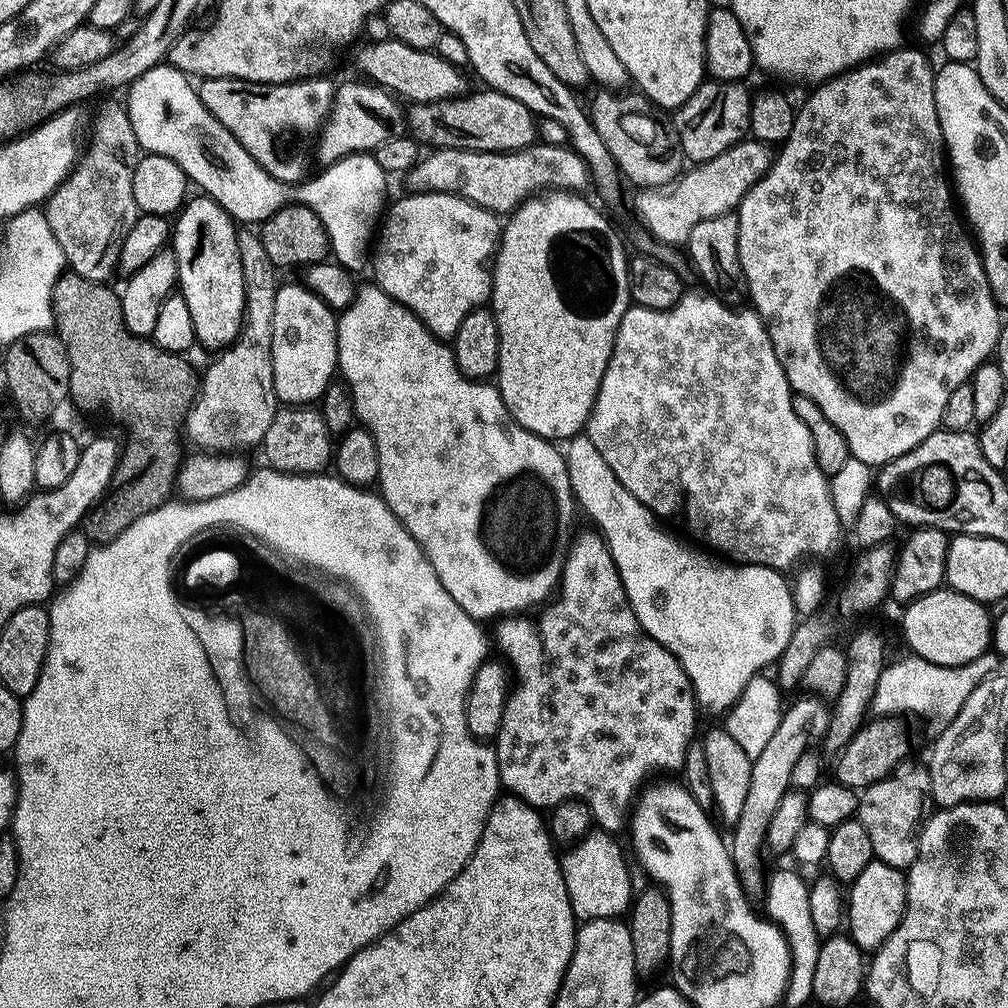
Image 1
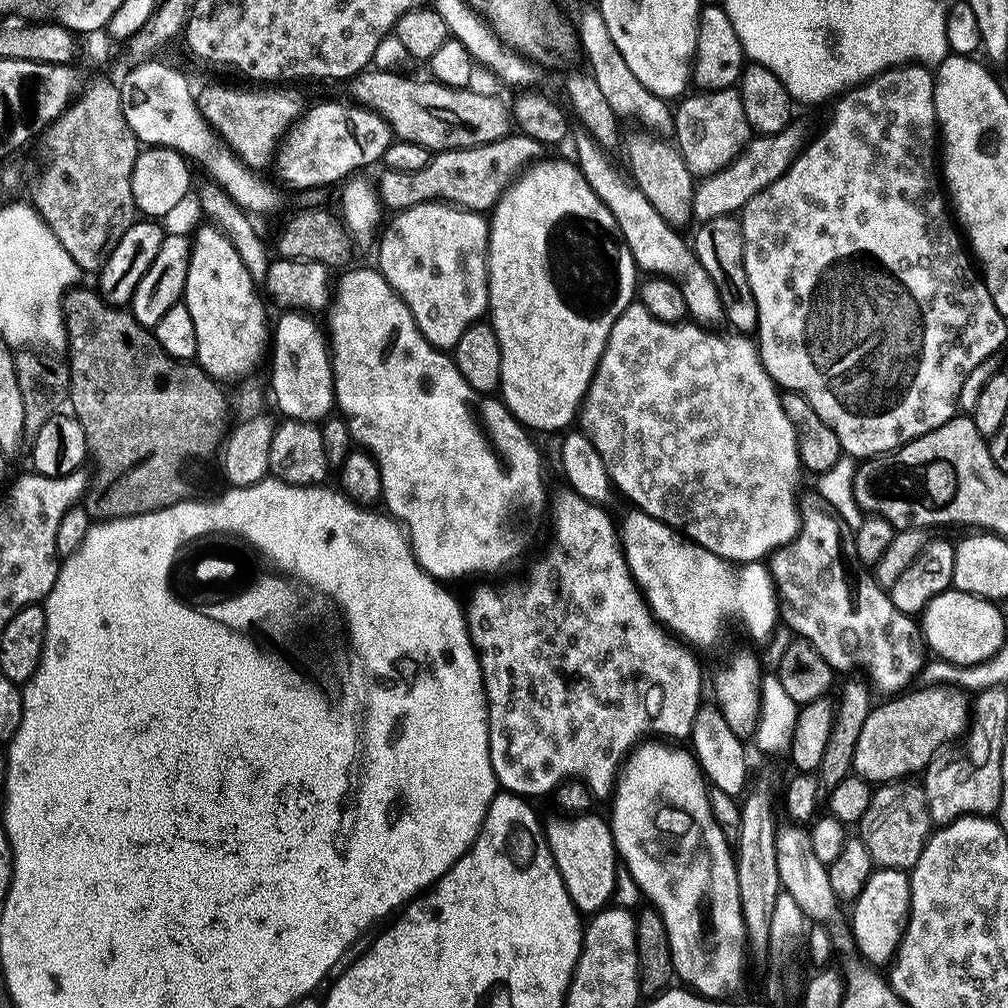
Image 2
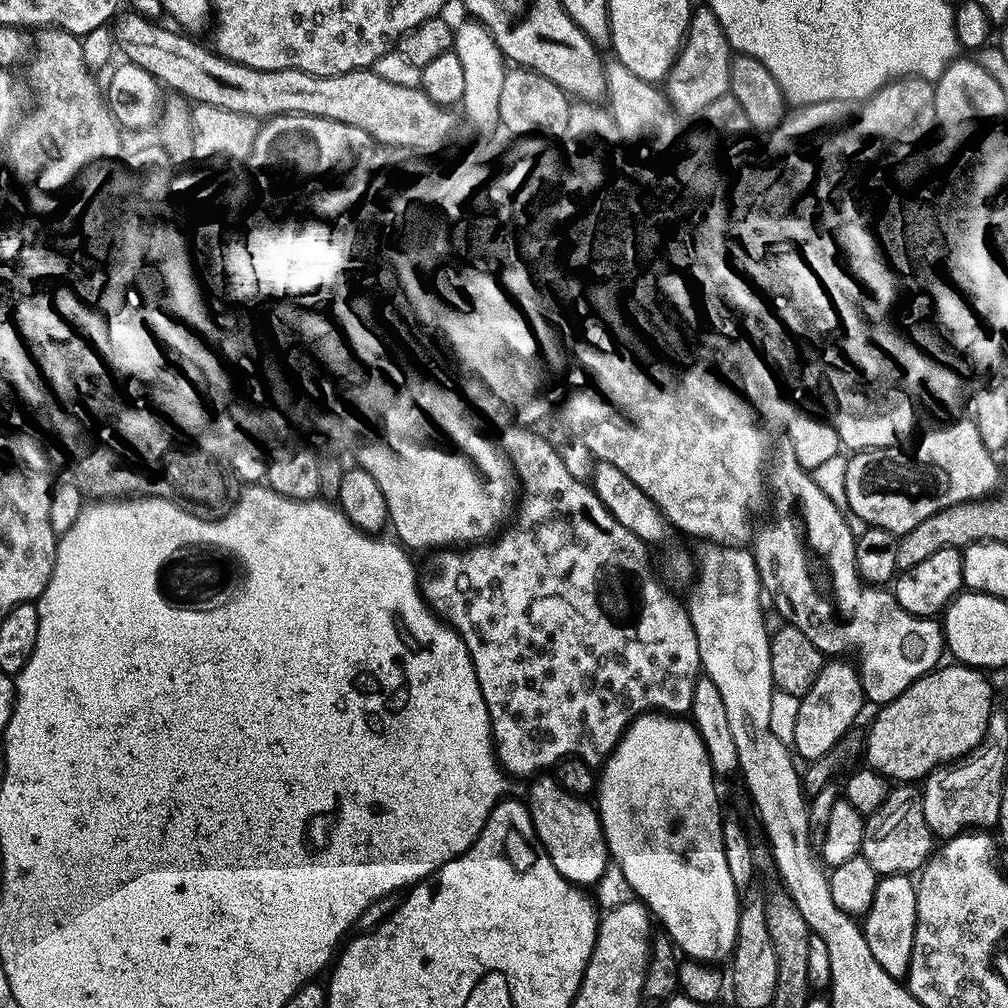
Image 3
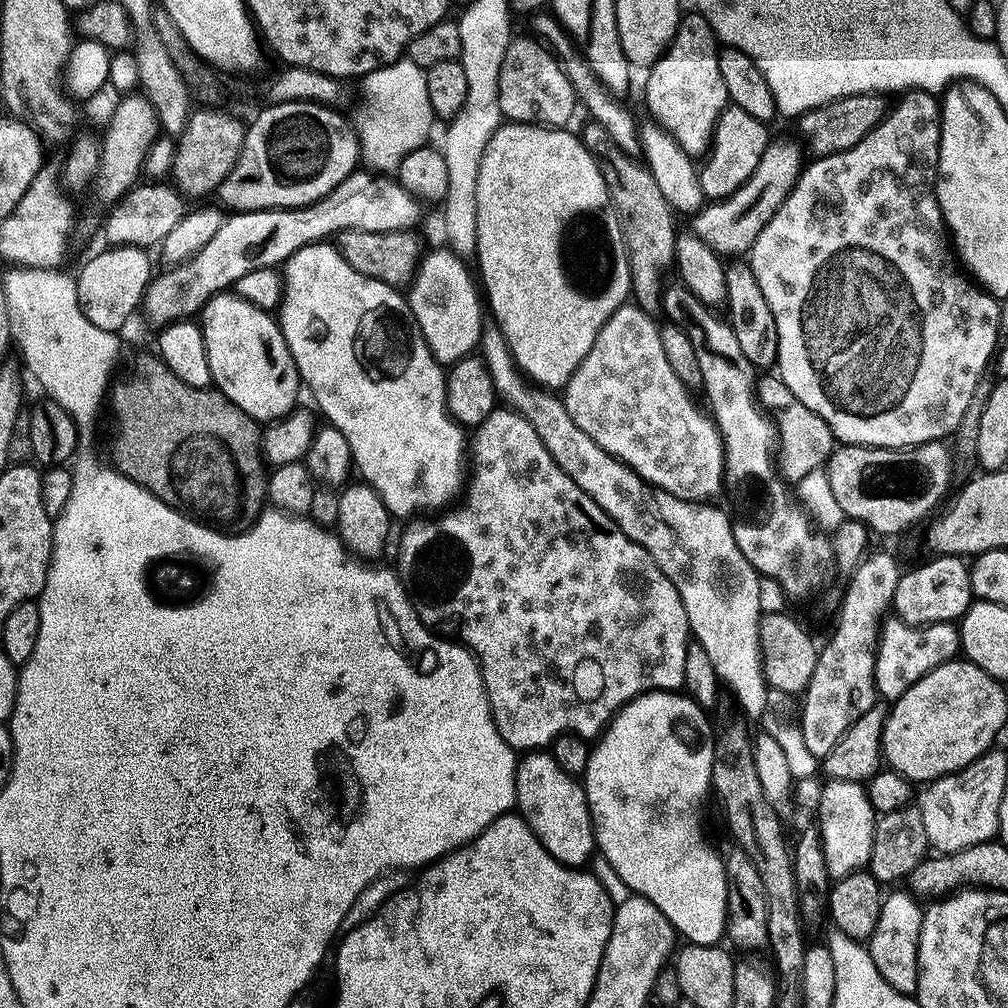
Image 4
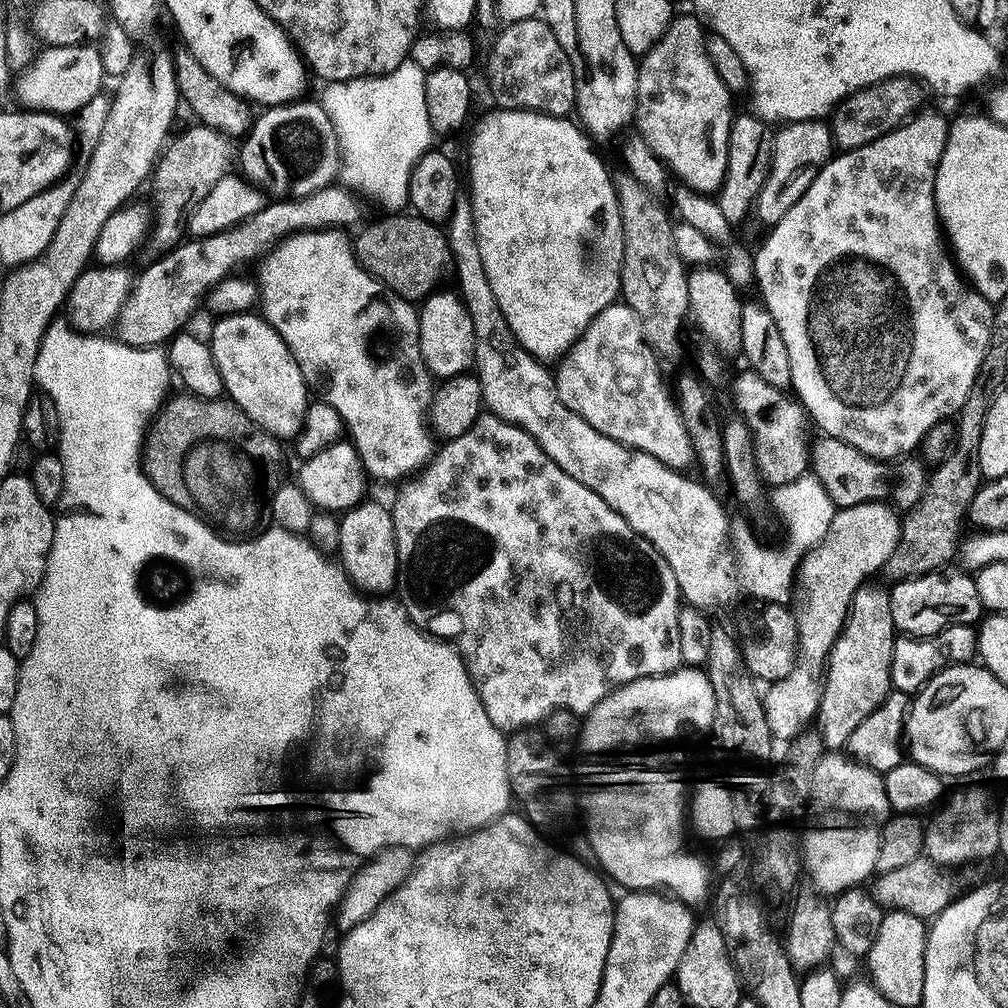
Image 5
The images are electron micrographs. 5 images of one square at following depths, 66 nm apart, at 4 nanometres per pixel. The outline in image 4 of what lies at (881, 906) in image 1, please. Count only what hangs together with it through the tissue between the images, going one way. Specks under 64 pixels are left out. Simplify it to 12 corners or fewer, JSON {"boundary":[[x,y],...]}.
{"boundary":[[885,895],[870,951],[903,996],[919,993],[925,909]]}

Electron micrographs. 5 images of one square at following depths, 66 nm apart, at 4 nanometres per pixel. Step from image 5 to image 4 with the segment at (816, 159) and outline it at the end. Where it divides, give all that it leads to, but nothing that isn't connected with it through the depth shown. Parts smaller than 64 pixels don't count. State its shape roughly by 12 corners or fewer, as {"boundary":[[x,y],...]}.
{"boundary":[[773,139],[754,175],[695,217],[717,256],[751,253],[806,169]]}

